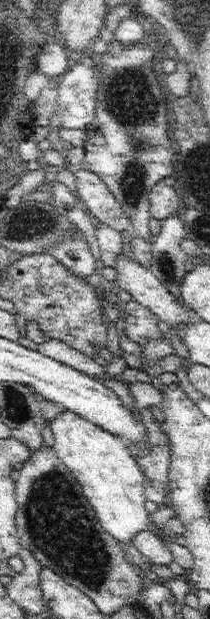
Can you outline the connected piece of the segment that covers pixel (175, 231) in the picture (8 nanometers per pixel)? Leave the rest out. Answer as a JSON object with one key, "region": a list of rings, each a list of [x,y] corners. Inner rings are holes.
{"region":[[[181,212],[165,218],[159,235],[151,241],[152,258],[149,267],[179,305],[185,304],[181,299],[181,285],[190,268],[189,257],[180,246],[184,238]]]}

